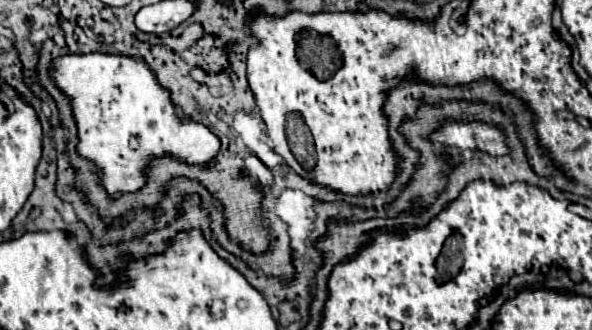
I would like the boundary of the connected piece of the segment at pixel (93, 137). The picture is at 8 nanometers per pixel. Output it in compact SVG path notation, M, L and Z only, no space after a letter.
M66 54L52 62L52 74L56 86L72 100L74 118L78 124L78 152L84 158L90 158L102 170L102 186L112 196L122 192L134 192L144 186L146 178L142 176L142 166L162 154L176 154L184 162L206 164L216 156L220 140L204 126L190 120L184 120L178 110L170 104L170 94L160 88L156 76L148 70L142 60L128 56L110 56L110 54Z

